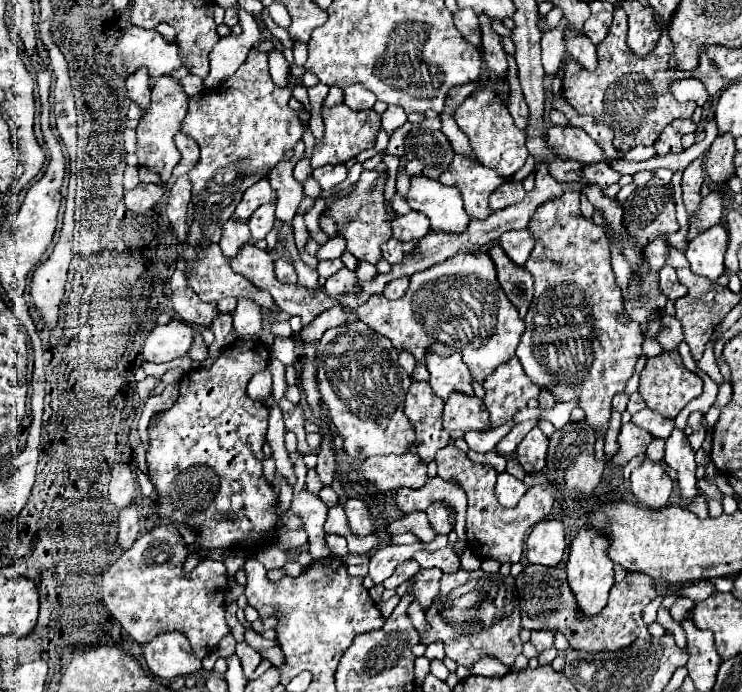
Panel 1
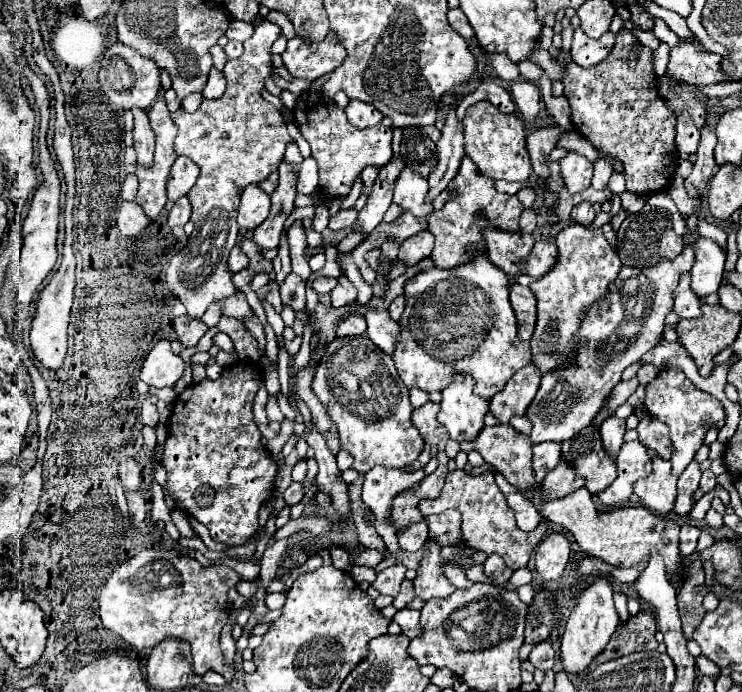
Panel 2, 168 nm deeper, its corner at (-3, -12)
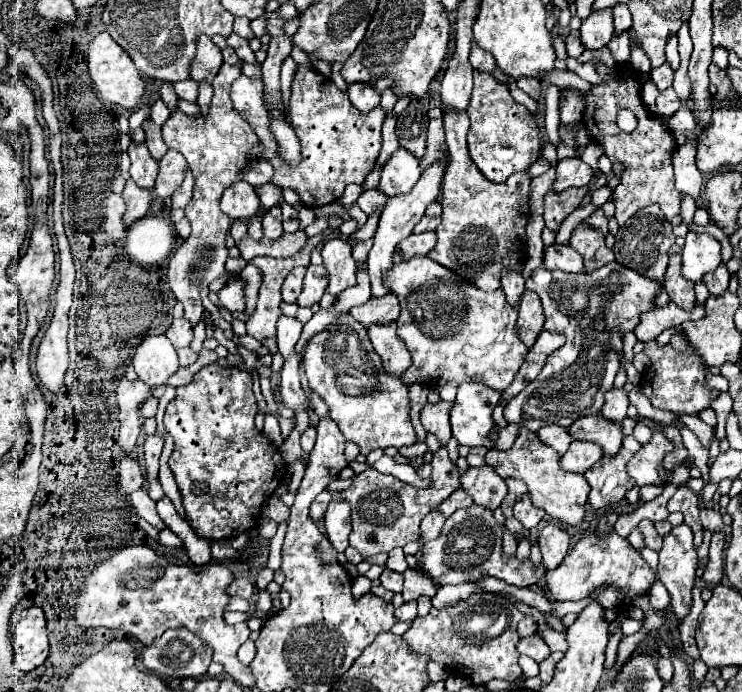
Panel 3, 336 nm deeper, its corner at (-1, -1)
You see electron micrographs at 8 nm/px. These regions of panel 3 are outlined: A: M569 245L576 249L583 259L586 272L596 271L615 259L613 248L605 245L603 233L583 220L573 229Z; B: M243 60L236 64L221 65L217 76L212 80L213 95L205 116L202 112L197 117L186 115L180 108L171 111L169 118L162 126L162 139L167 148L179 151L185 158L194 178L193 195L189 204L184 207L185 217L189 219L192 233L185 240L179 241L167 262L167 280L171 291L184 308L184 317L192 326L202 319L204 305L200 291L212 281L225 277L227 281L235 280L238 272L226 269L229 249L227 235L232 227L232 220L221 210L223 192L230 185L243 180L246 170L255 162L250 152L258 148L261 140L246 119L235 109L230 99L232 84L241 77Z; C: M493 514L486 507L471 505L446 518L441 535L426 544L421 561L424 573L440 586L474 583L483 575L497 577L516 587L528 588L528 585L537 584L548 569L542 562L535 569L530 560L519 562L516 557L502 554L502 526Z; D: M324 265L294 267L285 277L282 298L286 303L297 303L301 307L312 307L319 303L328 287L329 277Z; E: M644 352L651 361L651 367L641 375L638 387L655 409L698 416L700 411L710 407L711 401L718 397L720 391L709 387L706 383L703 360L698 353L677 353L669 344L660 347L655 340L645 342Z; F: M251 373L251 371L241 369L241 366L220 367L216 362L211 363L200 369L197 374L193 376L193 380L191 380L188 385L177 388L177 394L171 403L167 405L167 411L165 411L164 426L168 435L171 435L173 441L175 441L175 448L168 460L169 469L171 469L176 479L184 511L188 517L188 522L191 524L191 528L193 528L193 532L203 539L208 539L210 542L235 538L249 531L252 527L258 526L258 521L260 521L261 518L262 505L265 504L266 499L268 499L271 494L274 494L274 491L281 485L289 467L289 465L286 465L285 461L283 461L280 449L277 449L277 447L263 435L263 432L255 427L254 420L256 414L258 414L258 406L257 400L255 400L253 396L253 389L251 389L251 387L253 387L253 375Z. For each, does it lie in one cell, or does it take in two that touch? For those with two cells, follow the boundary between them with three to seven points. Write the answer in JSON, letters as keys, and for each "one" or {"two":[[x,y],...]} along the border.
{"A":"one","B":"one","C":"one","D":{"two":[[306,266],[302,288],[296,302]]},"E":"one","F":"one"}

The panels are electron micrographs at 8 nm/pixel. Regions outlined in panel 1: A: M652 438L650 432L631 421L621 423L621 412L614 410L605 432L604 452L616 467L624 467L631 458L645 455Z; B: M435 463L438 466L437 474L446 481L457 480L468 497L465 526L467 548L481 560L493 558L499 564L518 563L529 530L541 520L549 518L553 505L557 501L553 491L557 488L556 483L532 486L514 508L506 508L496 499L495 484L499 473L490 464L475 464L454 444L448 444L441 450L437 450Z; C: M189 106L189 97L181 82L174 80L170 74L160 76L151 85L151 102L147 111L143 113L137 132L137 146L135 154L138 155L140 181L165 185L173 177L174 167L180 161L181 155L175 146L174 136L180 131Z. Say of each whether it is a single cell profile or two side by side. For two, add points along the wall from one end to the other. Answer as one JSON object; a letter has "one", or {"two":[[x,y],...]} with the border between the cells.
{"A":{"two":[[621,423],[616,439],[618,448],[610,459]]},"B":"one","C":"one"}

